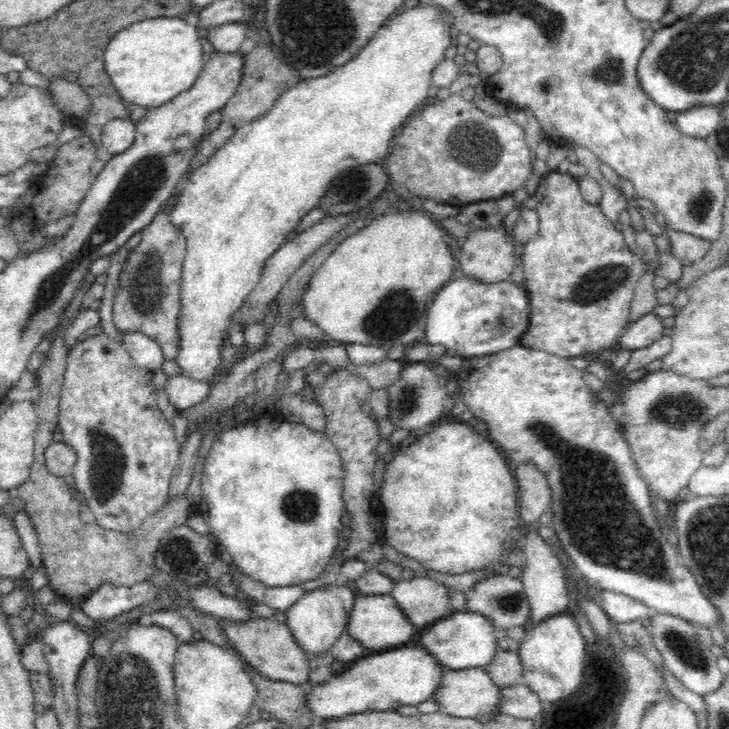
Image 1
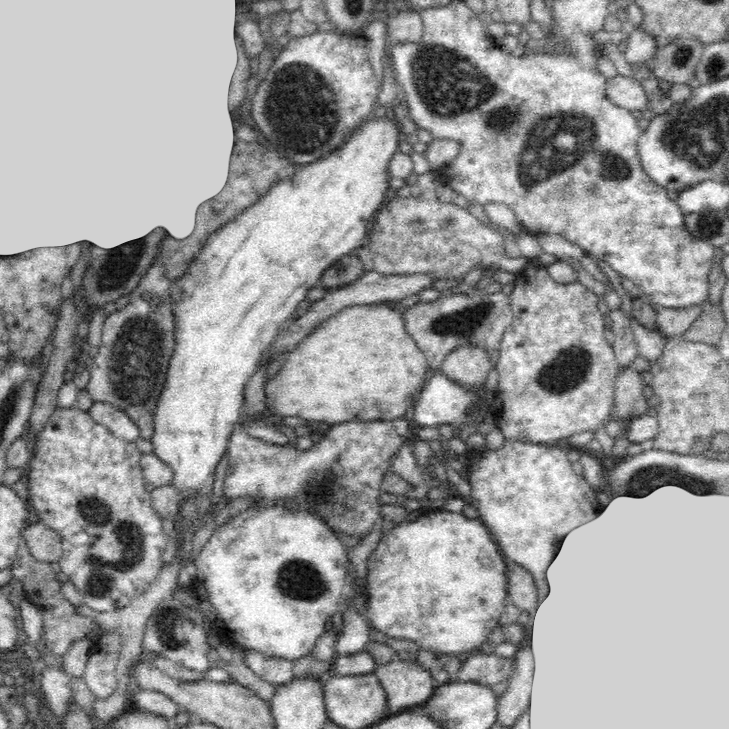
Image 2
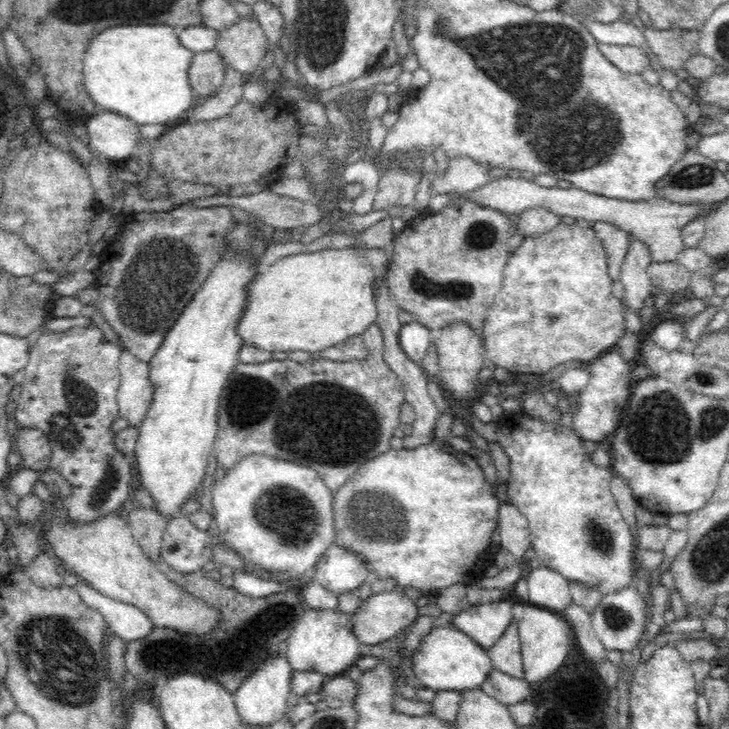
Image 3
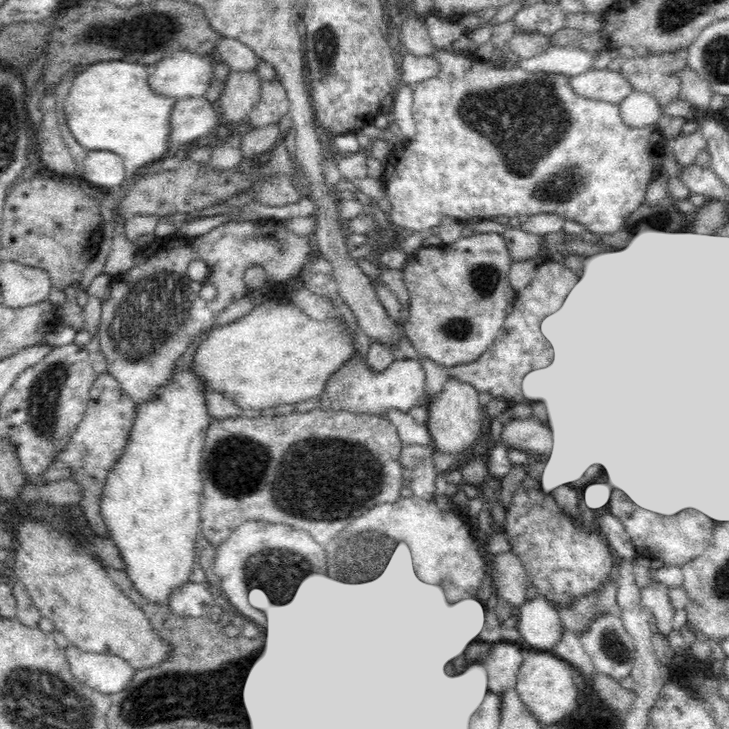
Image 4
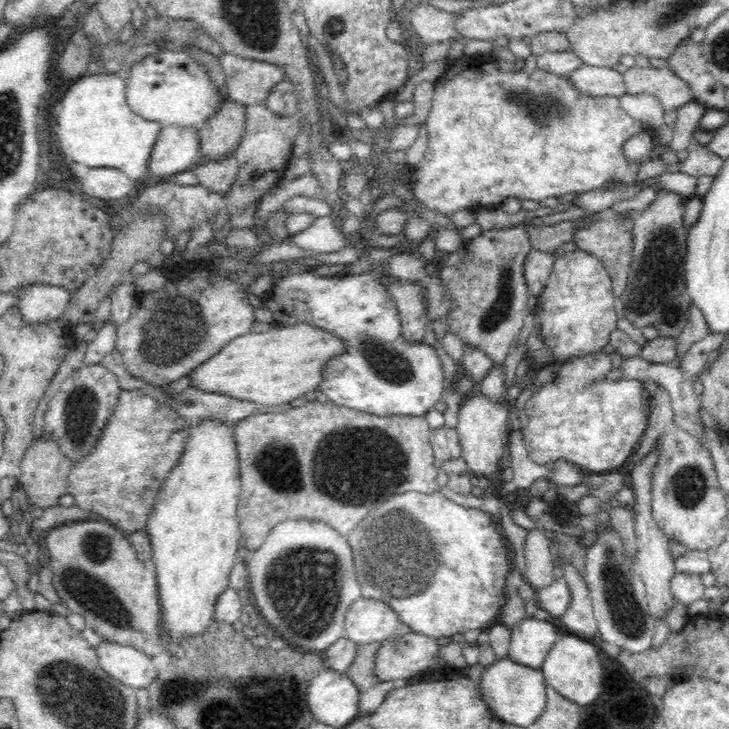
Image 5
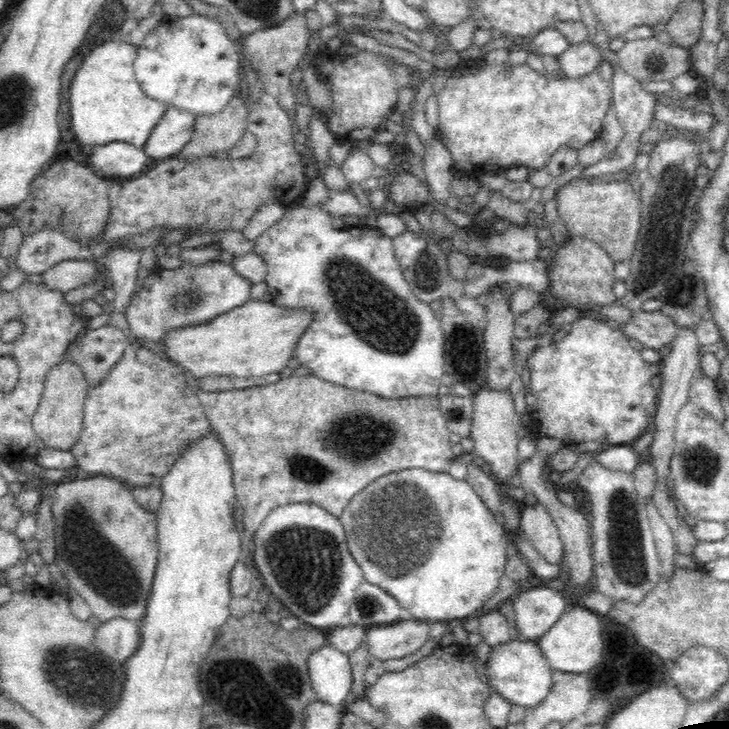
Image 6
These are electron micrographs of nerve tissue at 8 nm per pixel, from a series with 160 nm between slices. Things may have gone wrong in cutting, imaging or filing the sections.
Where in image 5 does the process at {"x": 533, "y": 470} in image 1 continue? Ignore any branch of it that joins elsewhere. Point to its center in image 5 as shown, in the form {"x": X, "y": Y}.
{"x": 539, "y": 564}

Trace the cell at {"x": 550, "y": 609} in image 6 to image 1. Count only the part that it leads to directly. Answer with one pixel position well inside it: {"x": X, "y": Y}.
{"x": 462, "y": 640}

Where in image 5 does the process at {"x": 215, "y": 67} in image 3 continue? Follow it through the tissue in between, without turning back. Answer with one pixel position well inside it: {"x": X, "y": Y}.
{"x": 176, "y": 151}

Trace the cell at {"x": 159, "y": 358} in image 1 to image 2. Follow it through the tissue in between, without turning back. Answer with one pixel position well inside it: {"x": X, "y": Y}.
{"x": 116, "y": 420}

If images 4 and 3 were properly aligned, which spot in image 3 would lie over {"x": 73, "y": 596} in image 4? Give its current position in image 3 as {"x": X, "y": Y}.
{"x": 87, "y": 544}

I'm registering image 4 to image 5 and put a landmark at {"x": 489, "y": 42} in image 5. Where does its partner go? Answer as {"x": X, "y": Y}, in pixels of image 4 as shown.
{"x": 468, "y": 65}

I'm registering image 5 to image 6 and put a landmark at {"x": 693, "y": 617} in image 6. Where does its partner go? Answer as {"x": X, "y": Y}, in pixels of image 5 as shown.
{"x": 686, "y": 654}

